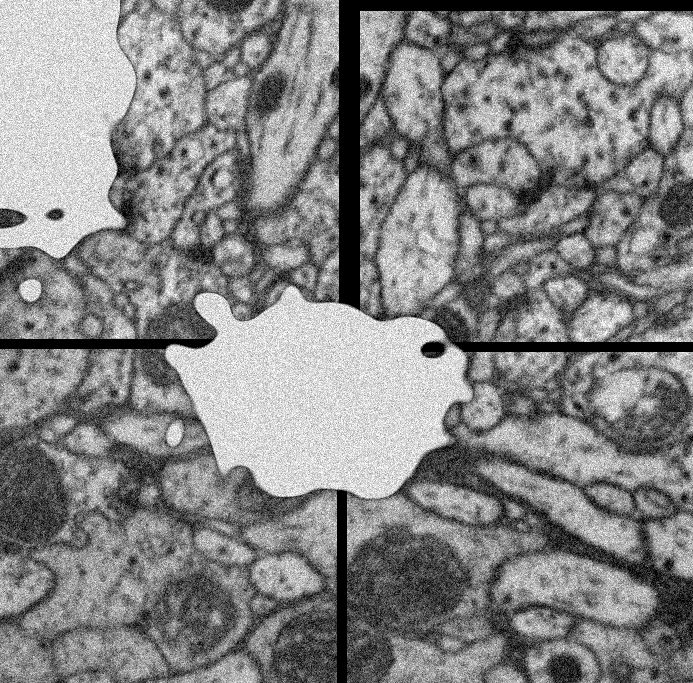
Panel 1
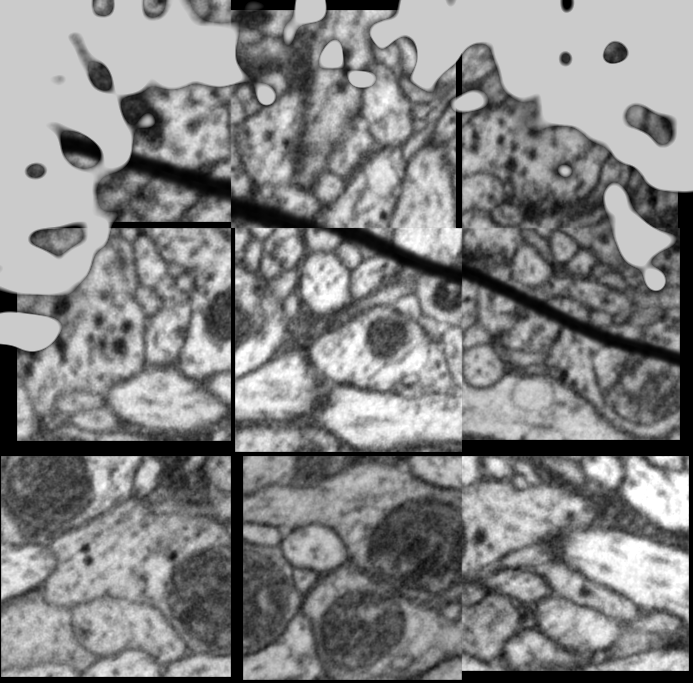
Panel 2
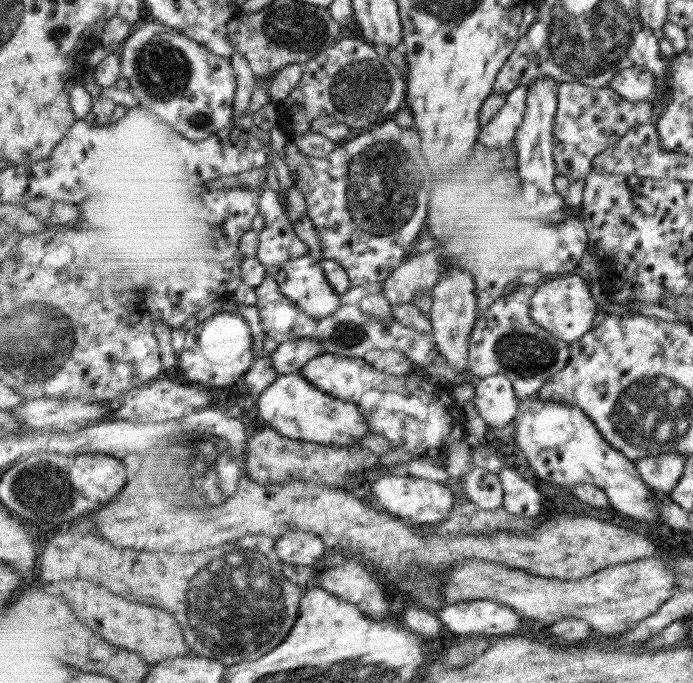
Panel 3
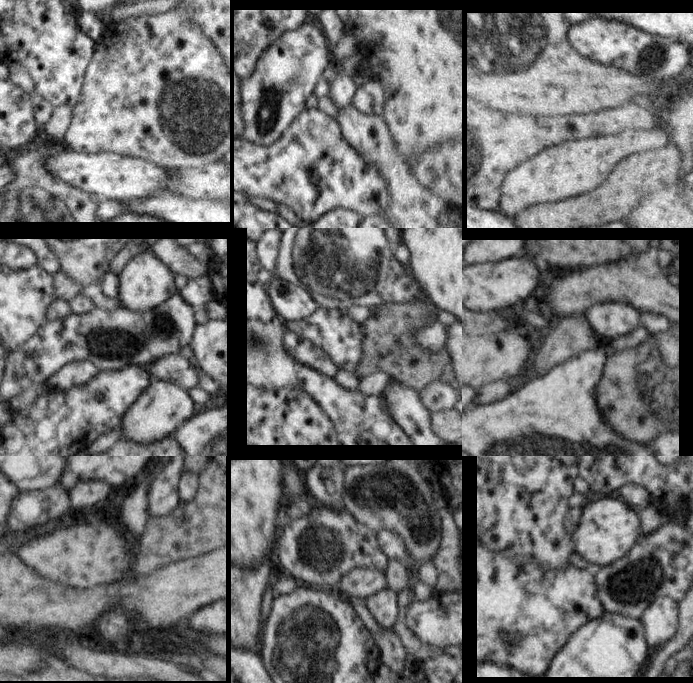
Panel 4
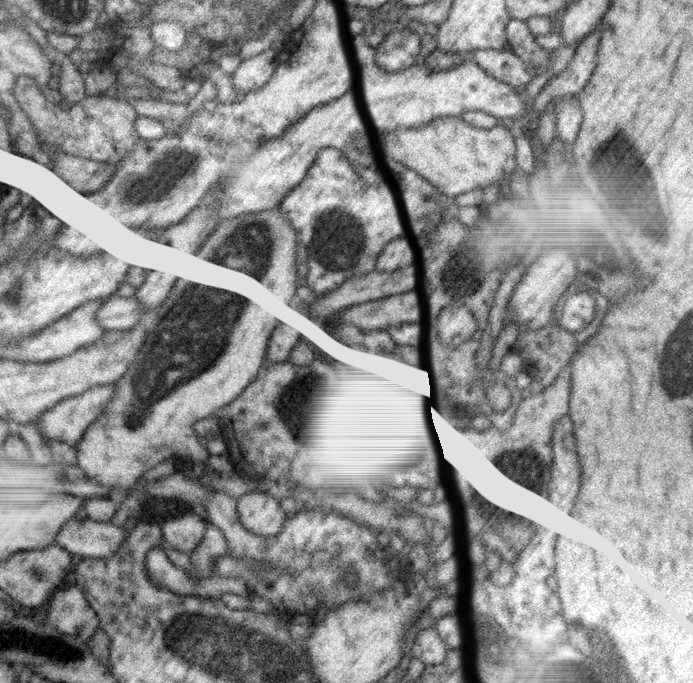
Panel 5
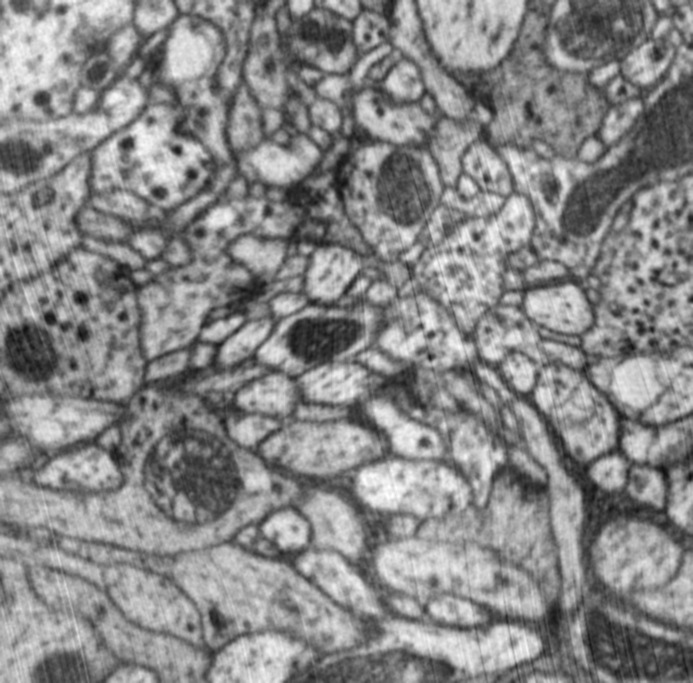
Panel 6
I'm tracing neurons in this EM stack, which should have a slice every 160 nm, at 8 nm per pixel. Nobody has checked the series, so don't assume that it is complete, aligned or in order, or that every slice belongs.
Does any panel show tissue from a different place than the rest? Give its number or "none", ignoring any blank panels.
5

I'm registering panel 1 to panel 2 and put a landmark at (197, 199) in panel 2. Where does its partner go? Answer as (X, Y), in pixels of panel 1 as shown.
(172, 225)

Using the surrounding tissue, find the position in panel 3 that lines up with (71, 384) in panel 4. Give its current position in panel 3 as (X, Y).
(385, 375)

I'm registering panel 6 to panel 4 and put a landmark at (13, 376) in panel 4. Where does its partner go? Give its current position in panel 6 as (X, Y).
(454, 351)

